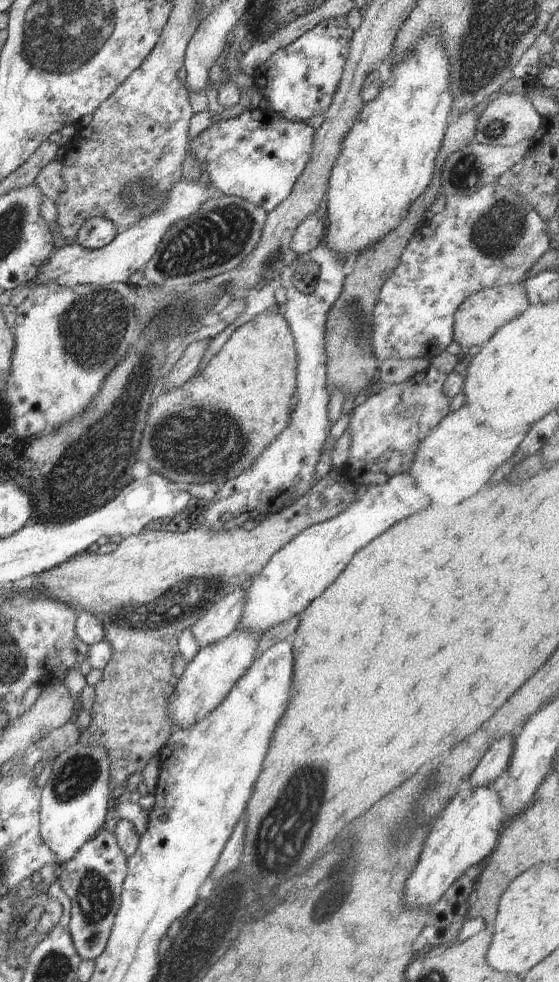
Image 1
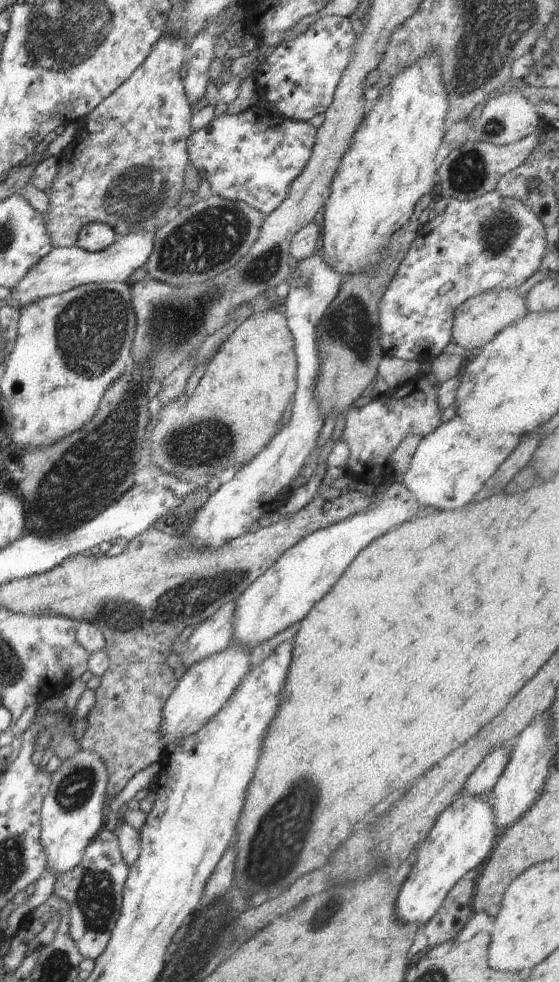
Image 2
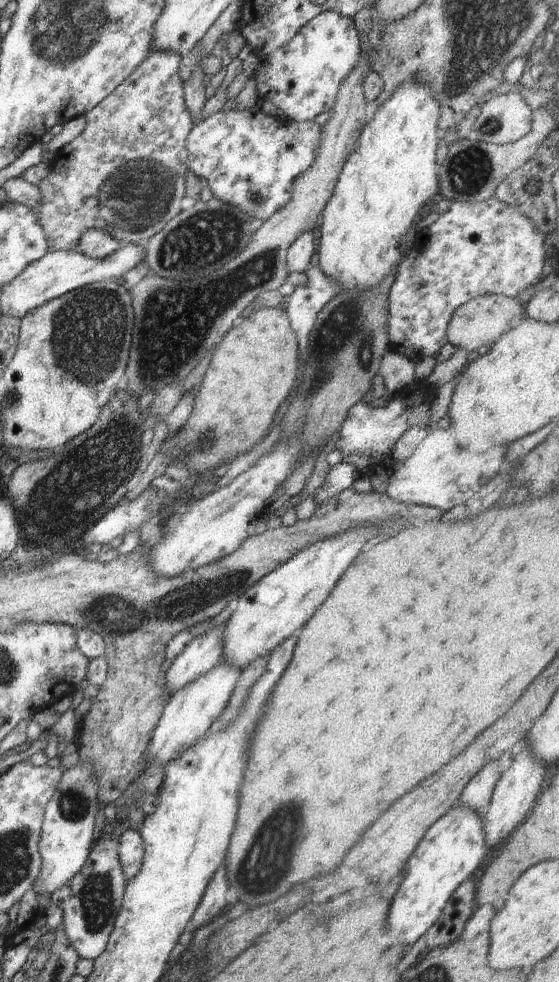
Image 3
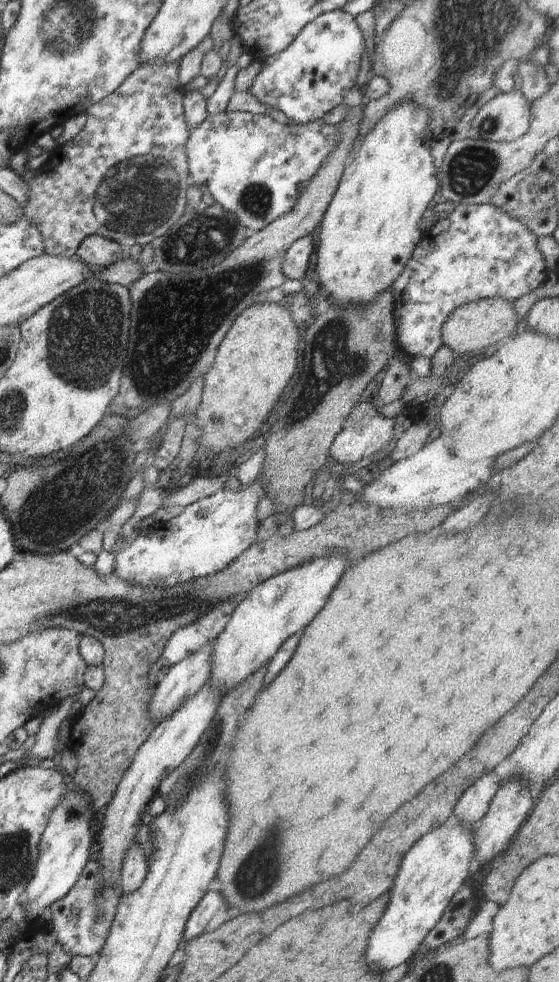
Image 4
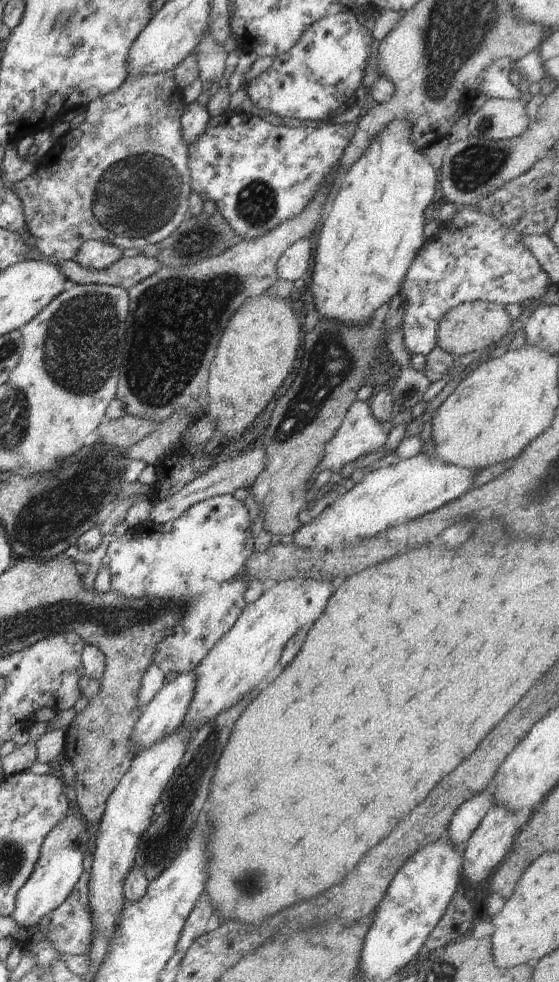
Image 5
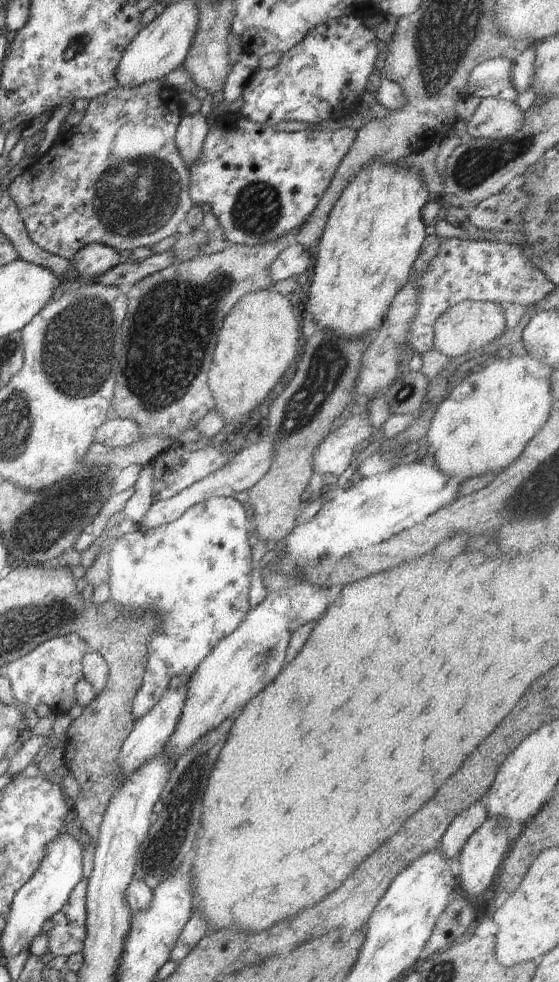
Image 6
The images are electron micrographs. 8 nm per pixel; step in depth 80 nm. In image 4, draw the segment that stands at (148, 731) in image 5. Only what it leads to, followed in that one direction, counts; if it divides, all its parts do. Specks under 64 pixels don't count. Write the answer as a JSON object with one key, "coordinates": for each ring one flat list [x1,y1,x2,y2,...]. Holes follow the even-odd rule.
{"coordinates":[[214,641,204,651,198,651,186,657,181,663,170,667,169,672,161,675,155,684,155,693,152,696,150,706,150,716,154,720,154,728,158,726,165,718,168,718,175,710,183,706,189,698,192,698,198,691,209,682,211,671,211,650]]}

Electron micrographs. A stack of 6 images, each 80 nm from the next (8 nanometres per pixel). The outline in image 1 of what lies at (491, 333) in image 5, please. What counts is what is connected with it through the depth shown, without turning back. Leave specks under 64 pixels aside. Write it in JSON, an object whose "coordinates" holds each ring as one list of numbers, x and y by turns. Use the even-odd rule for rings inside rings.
{"coordinates":[[506,284,495,288,486,288,480,290,471,296,468,296,455,313,454,340,460,344,464,352,472,346,482,347,500,326,507,324,520,316,526,308,530,306,525,288,517,284]]}

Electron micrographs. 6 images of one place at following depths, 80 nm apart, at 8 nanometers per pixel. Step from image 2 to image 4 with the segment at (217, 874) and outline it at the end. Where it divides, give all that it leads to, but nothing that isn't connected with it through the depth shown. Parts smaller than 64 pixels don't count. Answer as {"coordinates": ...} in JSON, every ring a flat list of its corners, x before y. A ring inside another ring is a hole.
{"coordinates":[[212,886,189,916,180,947,184,948,185,943,190,942,193,938,204,933,206,926,208,926,208,922,212,920,212,916,214,916,224,904,223,898]]}

